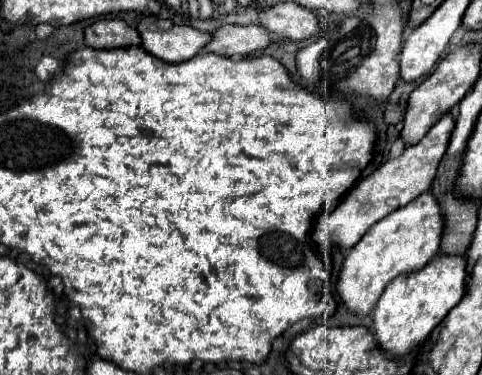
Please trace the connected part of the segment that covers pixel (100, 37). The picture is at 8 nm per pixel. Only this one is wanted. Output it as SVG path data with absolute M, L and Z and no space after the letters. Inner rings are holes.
M121 18L97 20L85 28L85 44L91 48L121 48L141 44L139 32Z

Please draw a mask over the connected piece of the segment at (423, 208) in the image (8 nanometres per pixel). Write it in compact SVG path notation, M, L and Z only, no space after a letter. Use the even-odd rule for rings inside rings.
M429 192L421 194L401 210L385 216L381 222L377 222L377 226L371 226L369 234L365 234L365 238L361 238L361 242L349 250L339 272L337 294L341 296L347 310L357 316L367 316L393 278L419 272L437 254L441 234L441 210Z

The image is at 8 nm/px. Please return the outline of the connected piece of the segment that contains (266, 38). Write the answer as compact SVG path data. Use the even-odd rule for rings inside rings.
M257 24L249 26L221 26L213 32L213 42L205 46L205 52L219 56L249 56L271 44L271 34Z

